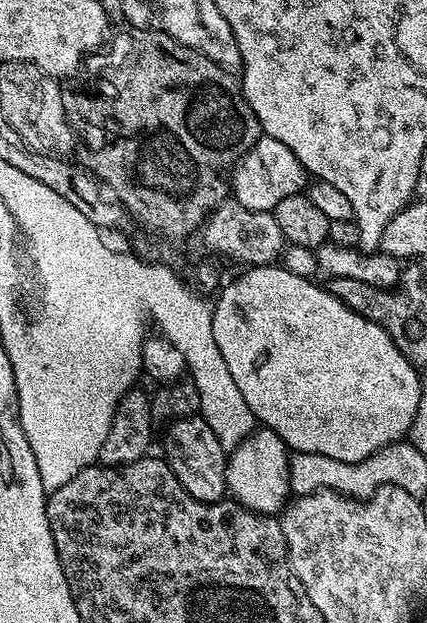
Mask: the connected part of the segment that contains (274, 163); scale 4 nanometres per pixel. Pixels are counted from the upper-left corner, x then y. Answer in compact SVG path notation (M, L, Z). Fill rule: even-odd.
M264 135L248 152L240 158L239 163L230 172L230 195L246 209L272 212L282 201L282 197L299 195L306 187L306 172L298 157L282 145L282 141L274 141L274 137Z

